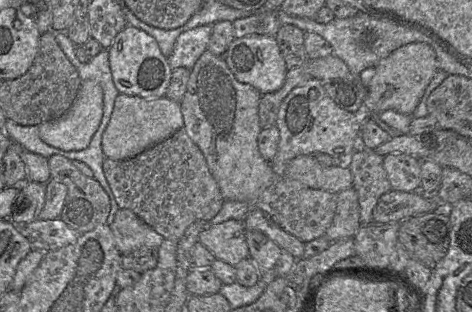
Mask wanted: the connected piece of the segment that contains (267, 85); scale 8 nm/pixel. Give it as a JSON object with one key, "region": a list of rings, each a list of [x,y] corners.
{"region":[[[268,35],[235,38],[228,47],[225,61],[239,82],[253,86],[262,95],[279,90],[288,71],[276,38]]]}

